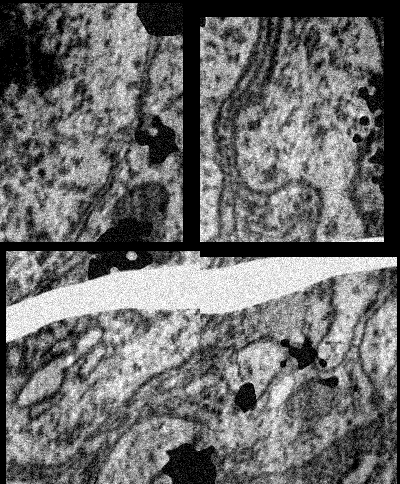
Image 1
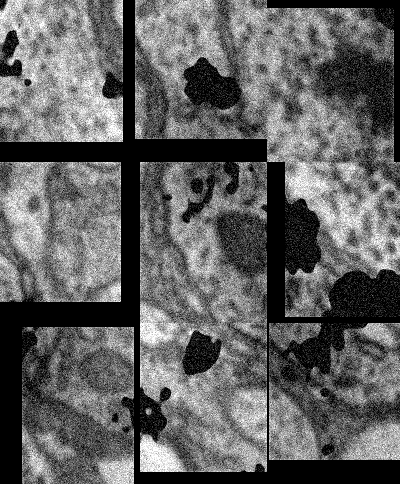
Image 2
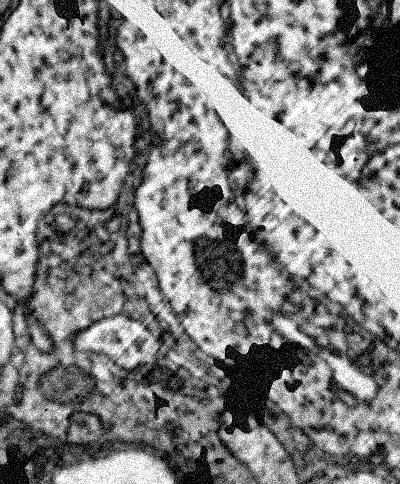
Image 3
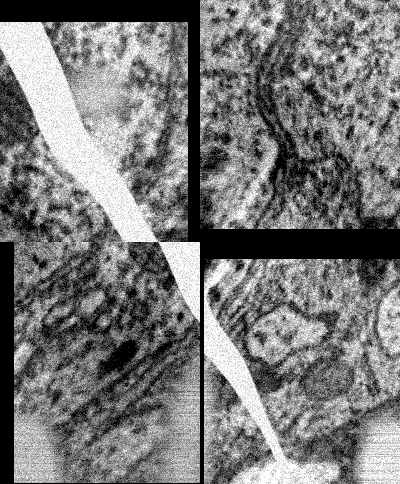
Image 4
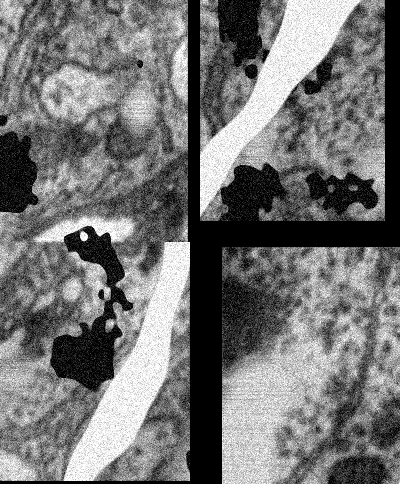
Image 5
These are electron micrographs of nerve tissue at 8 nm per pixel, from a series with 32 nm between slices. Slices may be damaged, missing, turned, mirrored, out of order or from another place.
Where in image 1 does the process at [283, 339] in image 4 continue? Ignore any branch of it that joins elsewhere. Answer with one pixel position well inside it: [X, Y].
[248, 372]

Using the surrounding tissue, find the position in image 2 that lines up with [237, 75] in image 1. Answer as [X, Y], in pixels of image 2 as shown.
[144, 49]

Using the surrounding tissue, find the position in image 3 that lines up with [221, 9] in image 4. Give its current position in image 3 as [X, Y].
[197, 26]

